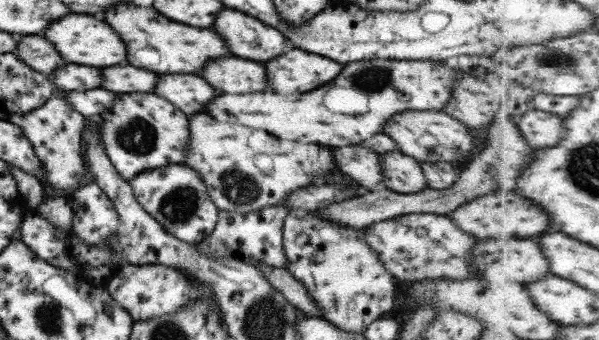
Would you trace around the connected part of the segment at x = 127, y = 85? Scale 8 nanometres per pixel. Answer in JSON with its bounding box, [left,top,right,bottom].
[102,66,158,93]

